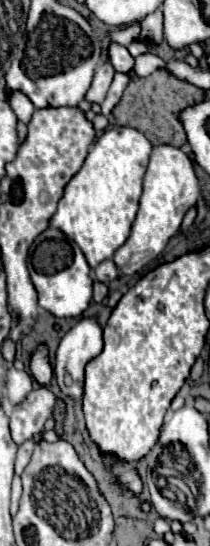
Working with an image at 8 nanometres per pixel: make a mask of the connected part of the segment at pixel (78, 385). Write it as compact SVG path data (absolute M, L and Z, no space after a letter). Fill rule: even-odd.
M94 318L80 320L66 336L60 340L56 350L54 374L62 394L82 400L84 386L84 368L86 364L102 352L102 328Z

